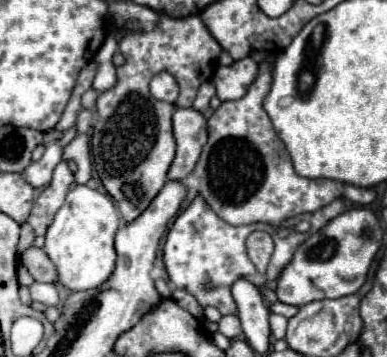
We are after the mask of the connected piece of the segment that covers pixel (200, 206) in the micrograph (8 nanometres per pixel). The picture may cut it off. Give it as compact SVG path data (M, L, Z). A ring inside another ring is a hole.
M197 195L189 207L185 207L177 219L173 221L165 245L163 245L163 263L169 275L169 281L179 287L185 289L187 293L191 293L203 307L217 307L221 311L221 315L233 315L237 313L235 301L231 299L231 285L237 279L247 279L251 281L257 289L269 287L275 289L277 287L277 279L281 275L281 271L289 265L289 259L293 259L293 251L313 233L319 231L325 223L329 223L329 219L335 219L341 211L347 211L349 205L343 199L335 199L333 203L321 207L315 213L307 213L307 219L311 223L311 231L309 233L299 233L295 231L295 223L299 223L301 217L293 217L289 221L283 223L285 229L291 229L291 233L287 237L279 237L277 231L271 225L263 225L263 223L253 223L253 225L241 225L241 227L233 227L229 223L225 223L221 217L215 215L215 211L205 203L205 199L201 199L201 195ZM253 231L267 231L273 241L275 241L275 251L271 255L267 273L261 275L257 271L257 267L251 263L251 259L247 257L247 249L245 249L245 239L249 237L249 233Z

